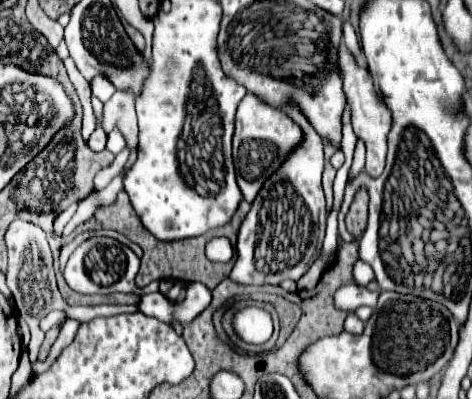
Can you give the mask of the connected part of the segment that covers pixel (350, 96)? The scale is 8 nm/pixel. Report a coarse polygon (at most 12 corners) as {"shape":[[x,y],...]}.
{"shape":[[337,50],[353,132],[365,172],[385,168],[391,112],[349,50]]}

